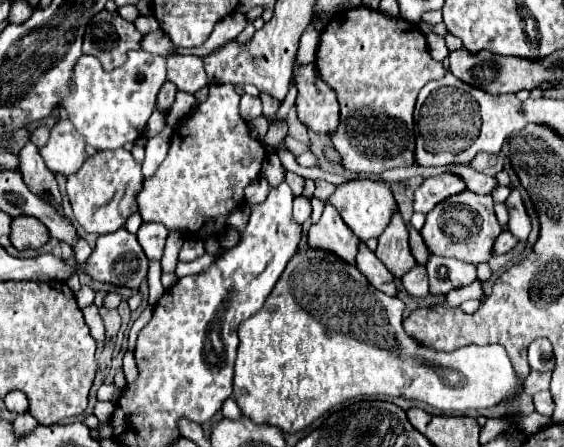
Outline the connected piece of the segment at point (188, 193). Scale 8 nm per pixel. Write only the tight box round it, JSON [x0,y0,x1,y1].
[137,85,265,235]

